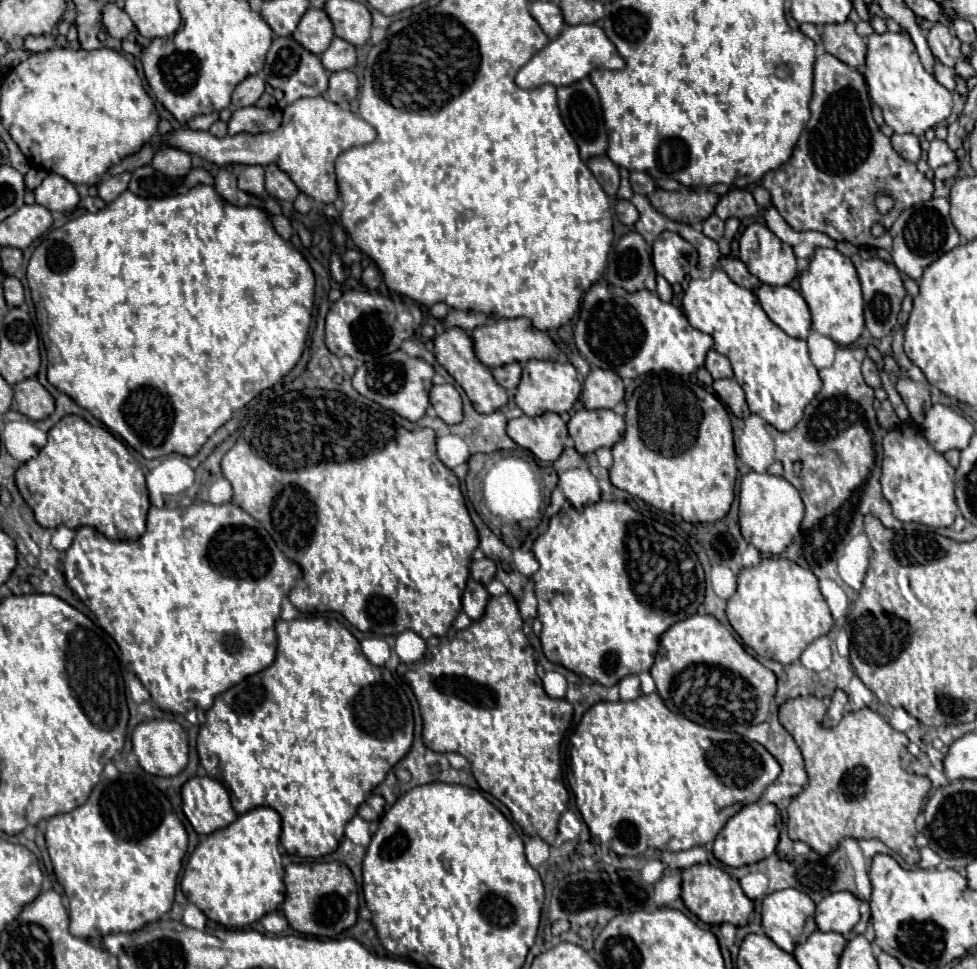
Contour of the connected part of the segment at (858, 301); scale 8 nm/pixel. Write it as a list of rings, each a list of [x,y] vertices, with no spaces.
[[[817,248],[809,268],[801,272],[799,282],[801,294],[811,310],[813,330],[827,338],[833,338],[833,342],[839,346],[853,344],[865,328],[861,284],[853,262],[835,248]]]

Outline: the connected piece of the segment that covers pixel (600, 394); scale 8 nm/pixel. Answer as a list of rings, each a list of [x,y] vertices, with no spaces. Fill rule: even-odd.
[[[595,368],[583,382],[581,402],[589,410],[615,408],[623,400],[623,396],[625,396],[623,380],[615,372]]]

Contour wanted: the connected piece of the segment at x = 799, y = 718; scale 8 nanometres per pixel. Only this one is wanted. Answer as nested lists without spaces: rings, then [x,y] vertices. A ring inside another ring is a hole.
[[[799,696],[787,700],[779,708],[779,722],[797,742],[803,758],[805,768],[809,774],[809,784],[803,788],[799,796],[795,796],[787,808],[789,812],[789,838],[801,840],[809,844],[817,854],[827,856],[837,850],[843,838],[877,838],[895,850],[907,864],[919,864],[919,848],[915,846],[915,818],[919,816],[923,802],[931,790],[931,782],[925,776],[909,774],[901,768],[901,750],[909,744],[909,738],[903,732],[893,730],[883,716],[869,708],[861,708],[857,712],[847,712],[841,724],[833,728],[825,728],[821,718],[817,716],[817,698],[813,696]]]

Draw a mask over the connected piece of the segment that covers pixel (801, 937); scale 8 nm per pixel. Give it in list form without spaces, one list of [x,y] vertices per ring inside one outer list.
[[[795,888],[769,894],[763,900],[761,916],[765,934],[785,952],[793,952],[797,944],[803,944],[817,930],[813,922],[815,902]]]

